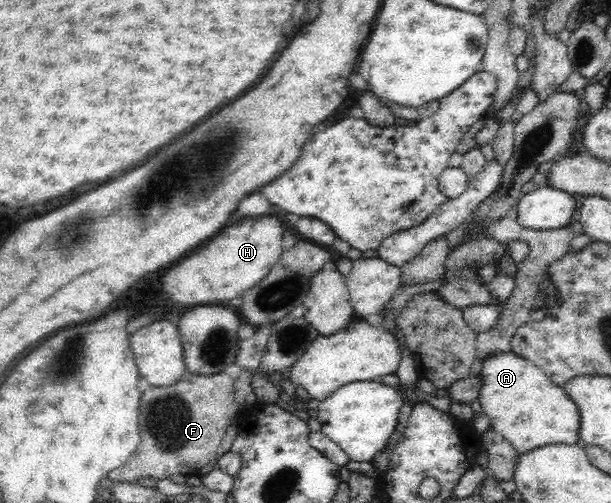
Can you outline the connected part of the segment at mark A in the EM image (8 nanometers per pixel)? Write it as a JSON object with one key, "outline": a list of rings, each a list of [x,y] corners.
{"outline":[[[496,351],[482,359],[479,377],[479,403],[483,413],[490,420],[492,428],[498,430],[514,446],[517,452],[527,452],[542,444],[579,442],[579,413],[575,403],[564,391],[563,386],[554,384],[546,372],[537,367],[530,359],[517,355],[514,351]]]}

